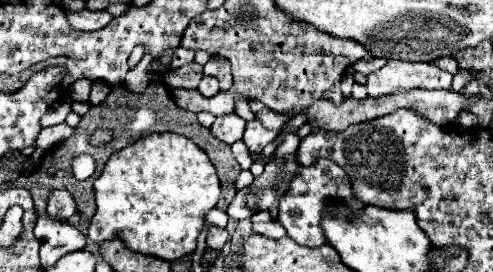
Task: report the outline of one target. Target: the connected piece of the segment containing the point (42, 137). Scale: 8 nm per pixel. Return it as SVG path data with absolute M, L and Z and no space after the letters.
M58 123L58 125L54 125L54 127L46 127L46 129L42 129L34 145L36 145L36 147L42 147L42 149L50 149L52 145L62 143L62 141L68 139L70 135L74 135L74 127Z

